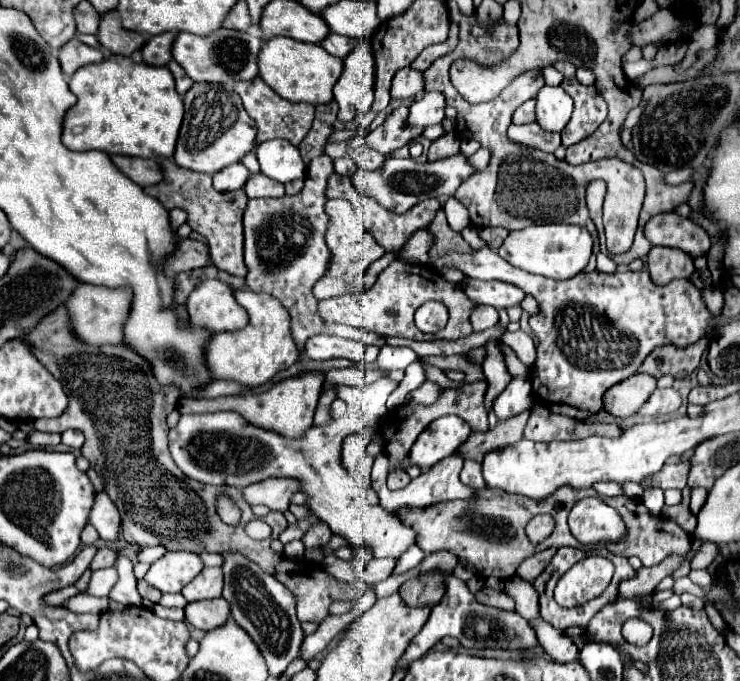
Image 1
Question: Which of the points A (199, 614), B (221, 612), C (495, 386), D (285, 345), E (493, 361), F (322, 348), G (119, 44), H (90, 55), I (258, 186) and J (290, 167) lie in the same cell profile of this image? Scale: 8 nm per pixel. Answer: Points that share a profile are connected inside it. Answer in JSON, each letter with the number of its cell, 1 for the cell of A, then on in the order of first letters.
{"A":1,"B":1,"C":2,"D":3,"E":2,"F":4,"G":5,"H":6,"I":7,"J":8}

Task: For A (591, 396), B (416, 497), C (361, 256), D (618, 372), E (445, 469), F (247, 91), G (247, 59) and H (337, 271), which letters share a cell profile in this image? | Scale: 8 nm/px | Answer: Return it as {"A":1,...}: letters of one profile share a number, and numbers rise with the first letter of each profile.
{"A":1,"B":2,"C":3,"D":1,"E":2,"F":4,"G":5,"H":3}

